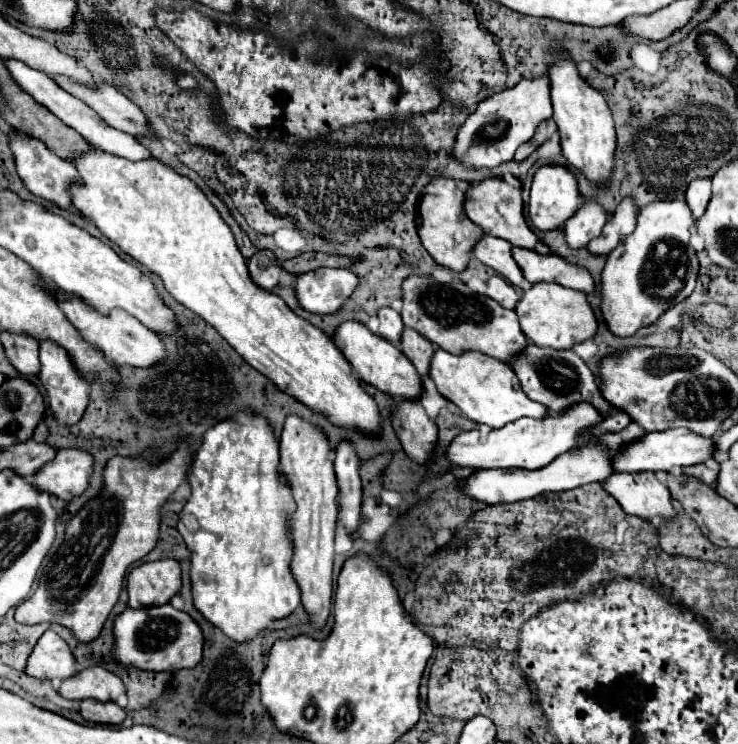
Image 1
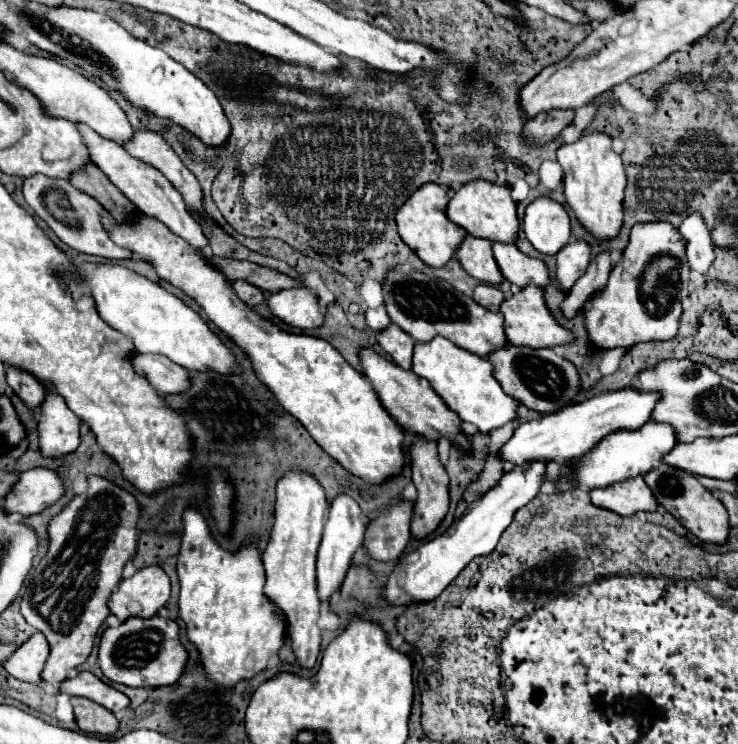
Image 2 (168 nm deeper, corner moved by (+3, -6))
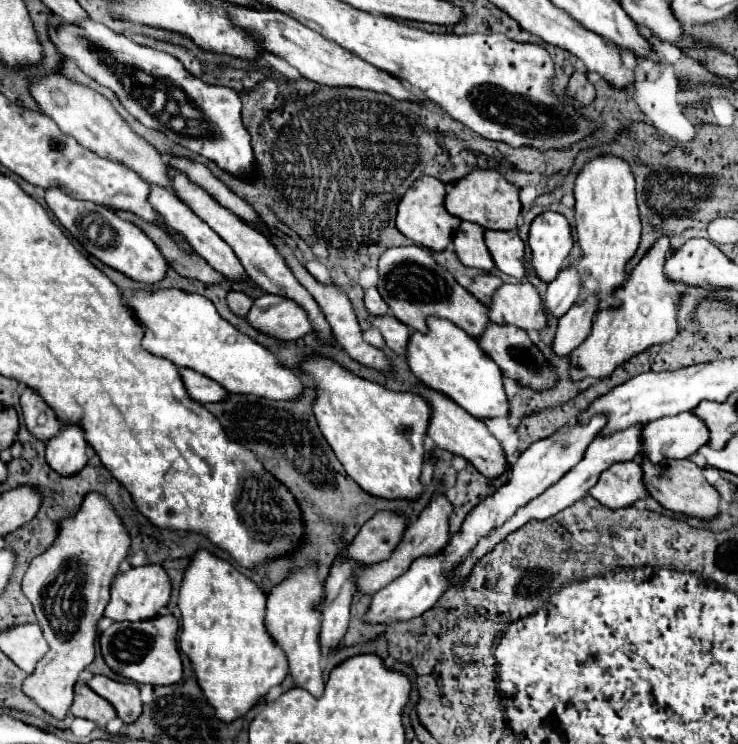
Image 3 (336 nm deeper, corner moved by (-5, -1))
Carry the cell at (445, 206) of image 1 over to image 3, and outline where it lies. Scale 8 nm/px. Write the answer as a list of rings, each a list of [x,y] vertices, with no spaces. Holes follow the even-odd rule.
[[[424,176],[420,178],[400,200],[398,204],[398,216],[396,216],[396,228],[410,240],[418,242],[420,246],[426,246],[430,250],[442,252],[452,244],[452,234],[454,228],[460,226],[460,218],[448,214],[444,210],[444,198],[446,198],[446,188],[440,180]]]

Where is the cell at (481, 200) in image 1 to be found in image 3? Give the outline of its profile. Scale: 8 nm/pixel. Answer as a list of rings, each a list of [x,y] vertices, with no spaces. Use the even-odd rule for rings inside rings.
[[[474,170],[460,178],[450,192],[446,194],[446,210],[460,220],[468,220],[474,224],[480,224],[488,230],[514,230],[520,214],[520,200],[518,200],[518,188],[504,180],[496,170]]]

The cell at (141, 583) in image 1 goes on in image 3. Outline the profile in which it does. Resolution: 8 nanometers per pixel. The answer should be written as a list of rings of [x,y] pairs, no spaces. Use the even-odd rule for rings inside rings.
[[[146,564],[146,566],[134,566],[128,572],[122,572],[116,576],[116,580],[110,586],[110,602],[104,610],[104,616],[114,620],[114,622],[124,622],[124,620],[148,620],[158,614],[160,608],[168,604],[170,598],[170,578],[166,570],[160,564]]]

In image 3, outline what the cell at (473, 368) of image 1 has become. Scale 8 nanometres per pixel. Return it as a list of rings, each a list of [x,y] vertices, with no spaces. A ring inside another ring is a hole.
[[[428,316],[426,322],[428,332],[414,330],[406,350],[408,366],[414,376],[424,382],[424,386],[448,396],[476,418],[508,416],[508,398],[502,384],[502,372],[492,358],[480,350],[476,338],[468,336],[462,328],[448,320]]]

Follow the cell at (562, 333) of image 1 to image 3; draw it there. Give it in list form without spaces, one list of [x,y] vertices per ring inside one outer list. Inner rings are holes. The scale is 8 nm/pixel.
[[[530,282],[516,286],[502,284],[500,290],[492,294],[488,318],[496,324],[512,324],[526,332],[546,328],[546,318],[540,314],[540,296]]]

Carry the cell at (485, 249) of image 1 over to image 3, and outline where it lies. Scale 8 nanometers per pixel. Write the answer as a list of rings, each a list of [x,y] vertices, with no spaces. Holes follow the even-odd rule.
[[[462,222],[454,234],[454,252],[464,266],[490,272],[494,268],[492,256],[484,244],[484,230],[474,222]]]

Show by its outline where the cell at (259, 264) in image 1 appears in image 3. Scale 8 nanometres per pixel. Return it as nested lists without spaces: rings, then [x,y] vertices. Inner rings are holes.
[[[230,292],[226,296],[226,302],[228,302],[228,308],[232,314],[244,318],[252,306],[252,298],[248,298],[244,292]]]

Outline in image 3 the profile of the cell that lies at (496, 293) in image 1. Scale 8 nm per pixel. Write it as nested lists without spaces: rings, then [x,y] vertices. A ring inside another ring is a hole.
[[[480,274],[478,278],[472,280],[472,284],[468,286],[468,292],[470,292],[476,300],[480,300],[484,306],[488,306],[490,300],[492,300],[494,290],[496,290],[500,284],[502,284],[502,280],[500,280],[498,276],[494,276],[494,274]]]

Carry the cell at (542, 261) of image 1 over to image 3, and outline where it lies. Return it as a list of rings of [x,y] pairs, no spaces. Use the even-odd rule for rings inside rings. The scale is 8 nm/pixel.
[[[484,230],[484,242],[492,254],[496,268],[500,268],[508,276],[524,280],[526,276],[526,262],[522,260],[524,246],[516,230],[510,232]]]

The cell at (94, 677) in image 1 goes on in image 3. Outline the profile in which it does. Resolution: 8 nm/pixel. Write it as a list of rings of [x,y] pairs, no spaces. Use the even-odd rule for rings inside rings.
[[[94,676],[86,684],[114,706],[118,718],[124,724],[136,722],[136,718],[142,714],[142,700],[140,700],[140,692],[136,684],[116,682],[106,676]]]

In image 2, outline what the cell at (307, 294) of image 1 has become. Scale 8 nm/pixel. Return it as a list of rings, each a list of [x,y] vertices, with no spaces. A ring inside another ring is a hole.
[[[310,287],[278,291],[268,299],[268,305],[276,317],[292,327],[316,329],[324,323],[318,291]]]

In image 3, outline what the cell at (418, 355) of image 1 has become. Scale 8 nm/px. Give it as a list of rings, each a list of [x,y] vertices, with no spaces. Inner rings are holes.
[[[392,314],[374,316],[374,320],[370,324],[380,330],[380,334],[384,336],[384,342],[390,350],[394,350],[396,354],[406,354],[406,344],[408,344],[410,332],[412,332],[408,326],[404,326],[396,318],[392,318]]]

